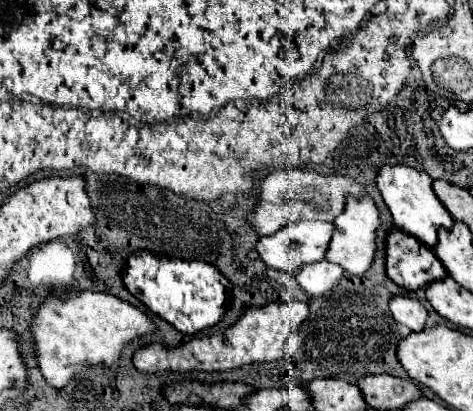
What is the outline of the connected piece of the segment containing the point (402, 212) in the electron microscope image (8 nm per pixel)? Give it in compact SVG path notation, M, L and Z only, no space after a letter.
M386 165L378 173L378 189L394 217L394 223L404 233L416 237L418 241L422 241L428 247L438 243L436 233L440 227L450 229L454 225L450 213L444 209L444 205L436 197L434 189L432 189L432 181L434 179L430 175L426 175L414 167L408 167L408 165Z

